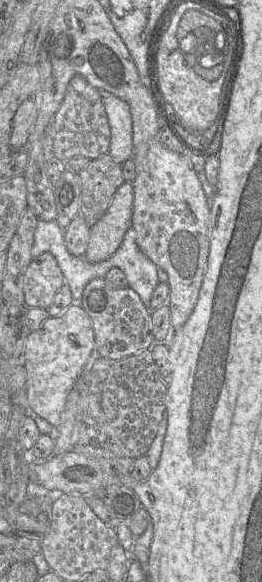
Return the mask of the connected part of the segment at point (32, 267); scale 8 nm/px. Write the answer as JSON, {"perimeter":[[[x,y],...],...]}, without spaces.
{"perimeter":[[[50,252],[32,258],[24,276],[25,306],[47,309],[64,283],[64,275]]]}

